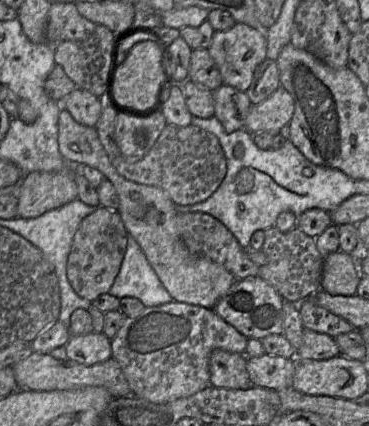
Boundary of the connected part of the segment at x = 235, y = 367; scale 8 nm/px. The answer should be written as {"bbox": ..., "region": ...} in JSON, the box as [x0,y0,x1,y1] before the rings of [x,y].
{"bbox":[210,350,252,389],"region":[[[214,350],[210,356],[210,384],[225,389],[248,389],[252,386],[247,371],[247,356]]]}

